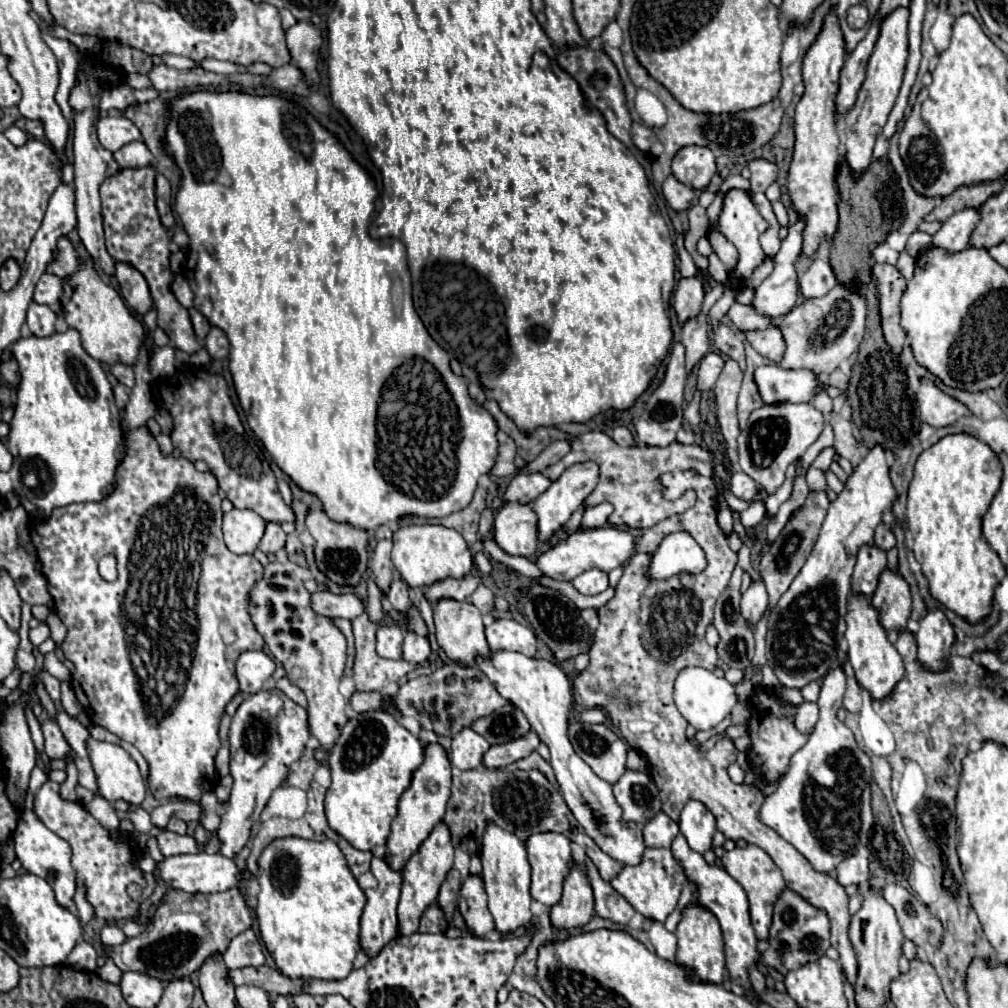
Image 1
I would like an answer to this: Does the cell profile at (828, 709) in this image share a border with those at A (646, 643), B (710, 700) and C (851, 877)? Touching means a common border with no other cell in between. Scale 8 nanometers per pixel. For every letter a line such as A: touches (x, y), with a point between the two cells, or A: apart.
A: touches (788, 842)
B: apart
C: touches (846, 857)

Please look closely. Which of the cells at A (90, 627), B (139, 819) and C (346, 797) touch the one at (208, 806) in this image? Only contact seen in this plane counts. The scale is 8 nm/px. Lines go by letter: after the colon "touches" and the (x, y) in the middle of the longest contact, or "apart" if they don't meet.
A: touches (202, 795)
B: apart
C: apart

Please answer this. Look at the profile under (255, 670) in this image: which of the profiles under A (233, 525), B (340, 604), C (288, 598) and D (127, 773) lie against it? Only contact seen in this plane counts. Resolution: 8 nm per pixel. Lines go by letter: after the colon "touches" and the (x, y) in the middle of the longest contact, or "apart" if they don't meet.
A: apart
B: apart
C: touches (271, 656)
D: apart

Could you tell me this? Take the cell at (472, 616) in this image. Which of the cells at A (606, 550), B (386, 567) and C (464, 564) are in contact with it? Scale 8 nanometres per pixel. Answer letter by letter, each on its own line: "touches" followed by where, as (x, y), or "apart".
A: apart
B: apart
C: apart

